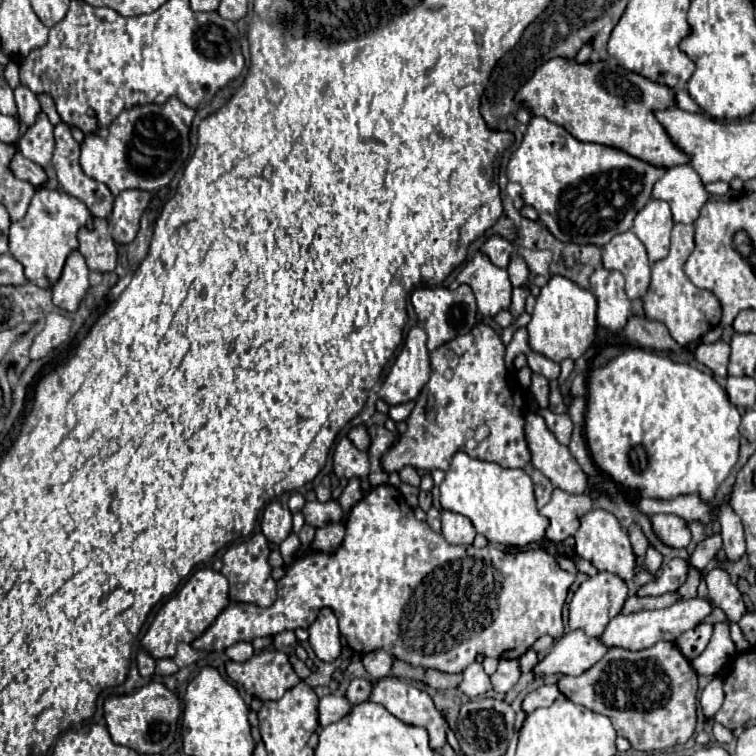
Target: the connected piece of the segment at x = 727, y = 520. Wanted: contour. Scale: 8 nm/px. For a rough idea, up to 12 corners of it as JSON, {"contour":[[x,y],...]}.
{"contour":[[726,504],[720,510],[720,536],[726,558],[746,552],[740,518]]}

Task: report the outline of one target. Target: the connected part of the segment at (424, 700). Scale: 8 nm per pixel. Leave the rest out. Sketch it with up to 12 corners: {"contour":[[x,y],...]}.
{"contour":[[396,676],[372,682],[368,700],[406,724],[424,726],[434,750],[444,718],[424,690]]}

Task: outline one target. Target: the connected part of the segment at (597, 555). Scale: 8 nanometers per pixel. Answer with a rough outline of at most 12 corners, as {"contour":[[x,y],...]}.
{"contour":[[590,510],[576,552],[598,570],[634,578],[634,552],[614,514]]}

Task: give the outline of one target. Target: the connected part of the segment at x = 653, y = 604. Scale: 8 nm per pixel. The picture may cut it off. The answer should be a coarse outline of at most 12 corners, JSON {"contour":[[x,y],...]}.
{"contour":[[678,592],[664,596],[628,596],[624,614],[668,608],[680,600]]}

